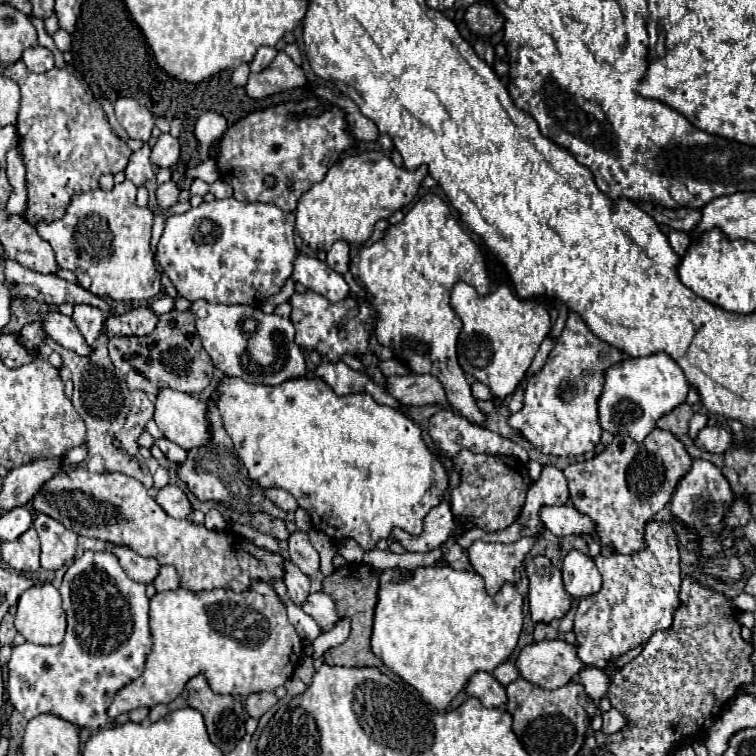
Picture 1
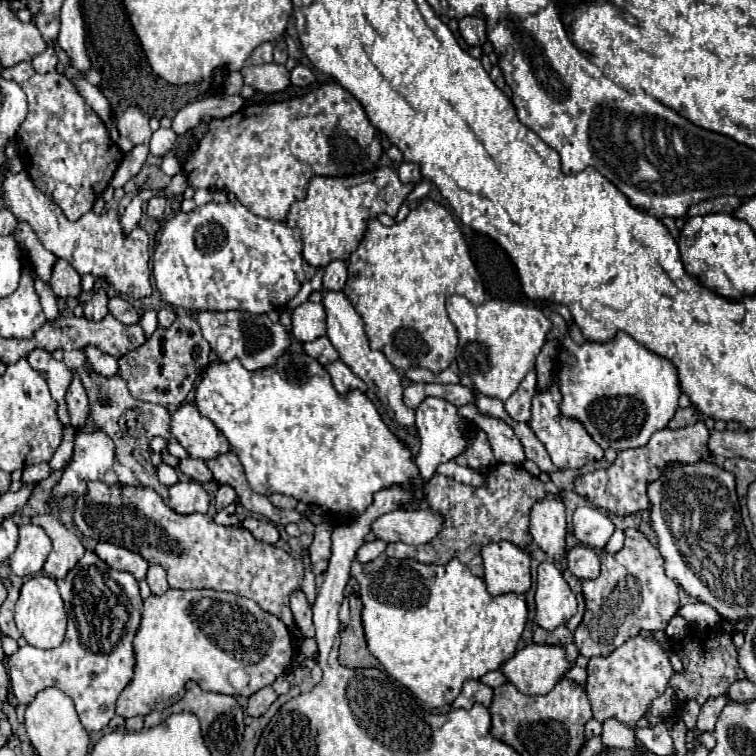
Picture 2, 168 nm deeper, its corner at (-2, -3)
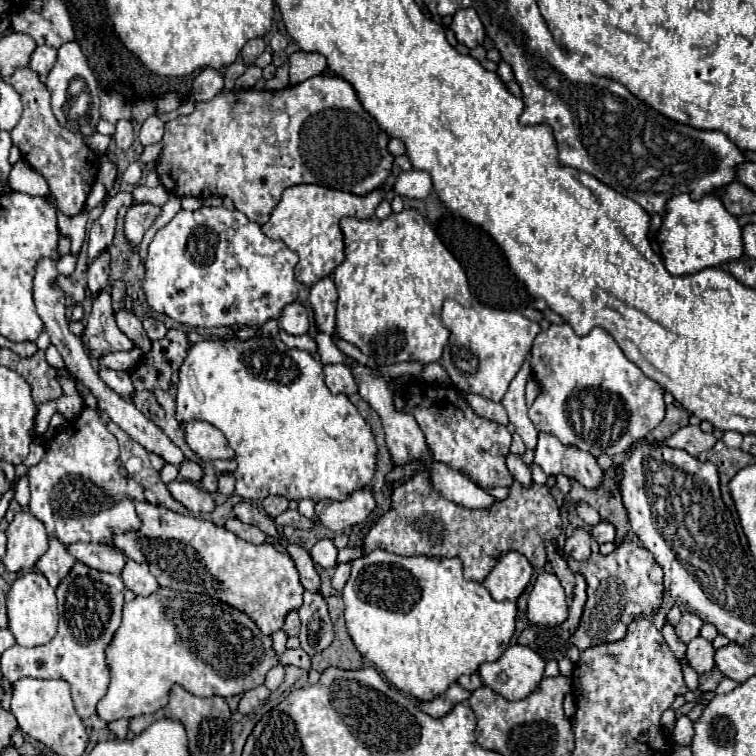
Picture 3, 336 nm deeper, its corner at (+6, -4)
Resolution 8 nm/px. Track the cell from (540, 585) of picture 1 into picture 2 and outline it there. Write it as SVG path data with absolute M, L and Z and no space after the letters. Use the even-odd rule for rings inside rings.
M542 562L536 586L536 624L544 630L558 628L568 622L576 610L576 596L572 594L562 572L552 562Z

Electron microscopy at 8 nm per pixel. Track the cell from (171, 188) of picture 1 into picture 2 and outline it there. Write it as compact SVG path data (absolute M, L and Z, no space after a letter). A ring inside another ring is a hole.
M156 196L152 200L148 200L148 206L146 206L146 216L152 220L152 218L160 218L164 214L164 208L166 208L166 200Z

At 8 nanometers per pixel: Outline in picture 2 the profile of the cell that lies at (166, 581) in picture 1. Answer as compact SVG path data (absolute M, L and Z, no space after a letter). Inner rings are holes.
M154 564L154 566L148 566L148 572L146 572L146 582L152 590L152 594L164 594L168 590L168 582L166 582L166 572L162 566Z

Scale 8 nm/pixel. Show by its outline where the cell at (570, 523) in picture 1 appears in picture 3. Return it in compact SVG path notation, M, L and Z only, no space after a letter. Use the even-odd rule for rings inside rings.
M598 523L598 525L594 525L592 527L592 537L598 541L598 543L608 543L608 541L614 541L614 535L616 535L616 529L614 529L614 525L610 525L610 523Z

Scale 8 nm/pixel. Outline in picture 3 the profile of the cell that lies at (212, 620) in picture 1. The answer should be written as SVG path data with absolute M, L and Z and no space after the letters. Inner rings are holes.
M166 587L156 589L148 597L136 597L134 601L124 603L122 625L106 651L106 657L112 679L108 693L98 703L98 715L108 723L122 717L132 719L136 715L156 713L168 703L168 691L174 683L198 697L242 695L262 685L266 673L278 665L278 655L272 649L272 637L260 633L258 625L246 613L208 595Z

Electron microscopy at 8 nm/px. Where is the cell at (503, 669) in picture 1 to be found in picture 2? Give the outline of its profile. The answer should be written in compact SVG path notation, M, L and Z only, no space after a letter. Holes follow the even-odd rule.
M494 670L494 672L484 674L484 676L480 678L480 682L482 682L482 684L486 684L486 686L490 686L490 688L496 688L496 686L504 684L504 682L506 682L506 678L504 678L504 674L502 674L500 670Z

